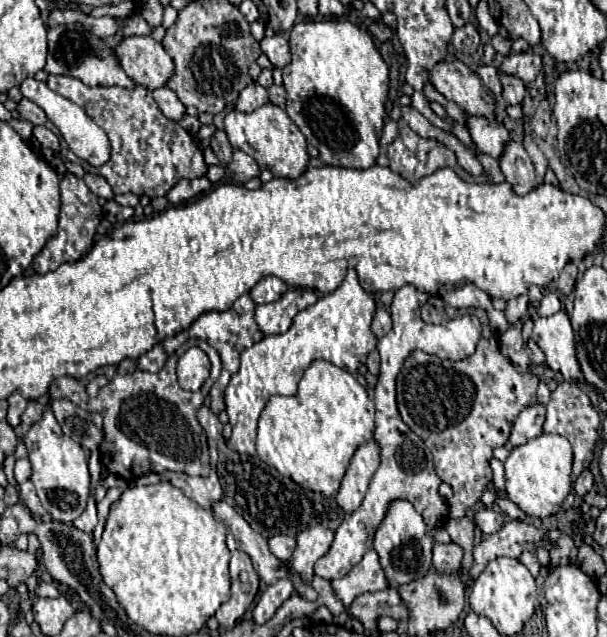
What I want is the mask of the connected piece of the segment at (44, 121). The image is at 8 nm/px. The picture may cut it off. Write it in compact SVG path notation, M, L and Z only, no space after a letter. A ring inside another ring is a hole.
M23 99L21 103L19 103L19 107L17 107L17 111L19 111L19 115L23 117L23 119L27 119L29 123L33 123L33 125L45 125L45 127L49 127L59 139L61 139L61 133L59 133L59 129L47 119L47 115L43 113L43 109L39 109L35 103L31 103L29 99Z

